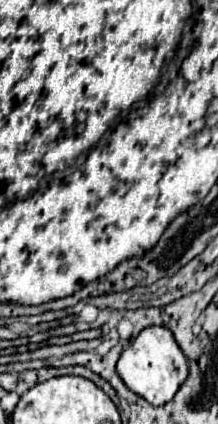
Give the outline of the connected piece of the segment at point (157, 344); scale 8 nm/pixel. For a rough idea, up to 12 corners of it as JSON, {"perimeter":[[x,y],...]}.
{"perimeter":[[146,327],[116,371],[150,405],[166,405],[188,377],[168,327]]}

